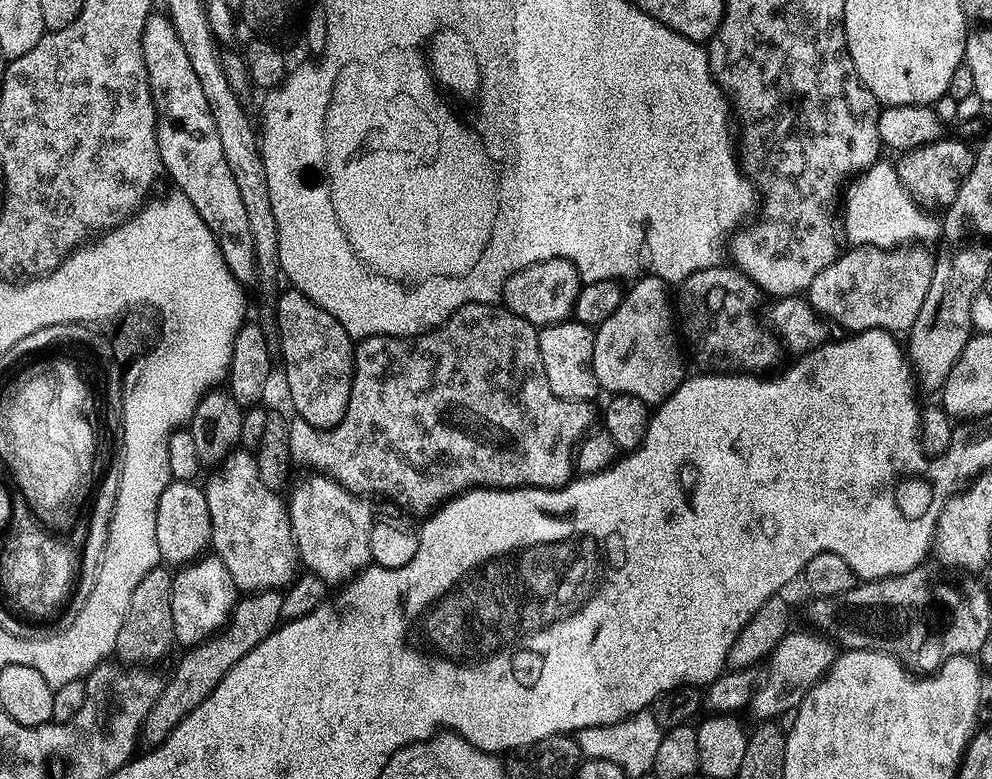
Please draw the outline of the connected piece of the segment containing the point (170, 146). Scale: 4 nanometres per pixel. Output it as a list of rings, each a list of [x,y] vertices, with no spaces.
[[[149,15],[146,26],[142,30],[142,58],[146,62],[146,74],[152,91],[152,101],[156,107],[156,137],[160,162],[166,176],[173,180],[175,187],[198,210],[198,214],[206,226],[214,234],[218,246],[222,250],[222,258],[226,266],[234,274],[241,286],[255,285],[256,259],[254,258],[254,238],[250,234],[250,221],[246,218],[246,210],[242,203],[242,194],[238,194],[238,186],[234,183],[234,174],[230,174],[230,166],[226,162],[226,154],[222,150],[222,141],[218,139],[218,126],[210,114],[210,106],[206,102],[206,94],[202,94],[202,86],[198,83],[198,74],[194,74],[194,66],[190,66],[190,58],[186,50],[182,50],[182,42],[174,30],[172,21],[167,15]]]

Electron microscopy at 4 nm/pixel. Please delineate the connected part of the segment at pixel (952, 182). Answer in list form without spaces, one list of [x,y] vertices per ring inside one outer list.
[[[941,138],[903,153],[895,161],[895,166],[902,186],[913,202],[925,210],[943,210],[950,206],[950,202],[954,202],[954,198],[958,198],[958,190],[966,174],[970,174],[973,159],[973,149],[964,140]]]

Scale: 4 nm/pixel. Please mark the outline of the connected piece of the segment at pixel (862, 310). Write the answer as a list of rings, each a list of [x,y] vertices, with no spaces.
[[[922,244],[899,246],[853,245],[843,251],[822,273],[818,274],[808,288],[806,298],[812,308],[822,316],[842,324],[848,332],[863,332],[866,329],[886,329],[893,334],[902,334],[913,326],[922,303],[926,300],[933,278],[935,255]]]

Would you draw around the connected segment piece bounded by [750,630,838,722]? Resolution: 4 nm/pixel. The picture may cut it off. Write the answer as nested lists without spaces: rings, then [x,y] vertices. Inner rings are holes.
[[[790,630],[768,657],[766,661],[768,677],[765,680],[763,677],[757,683],[750,703],[750,712],[757,716],[757,721],[772,722],[780,718],[776,716],[787,717],[789,713],[799,708],[802,698],[806,698],[808,691],[828,673],[832,663],[835,662],[838,652],[833,641],[815,631],[812,632]]]

